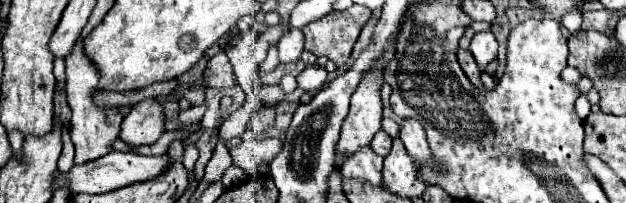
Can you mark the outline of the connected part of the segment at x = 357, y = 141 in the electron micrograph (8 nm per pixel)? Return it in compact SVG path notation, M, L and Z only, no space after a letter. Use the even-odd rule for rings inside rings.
M394 44L388 48L388 52L384 52L384 56L376 62L376 68L372 72L368 72L368 76L364 76L364 80L360 82L360 88L352 94L350 112L348 112L344 124L342 124L340 140L338 140L338 146L336 146L336 152L344 154L344 156L352 156L360 148L368 146L374 132L380 130L380 120L382 120L382 100L380 100L382 76L380 76L380 68L384 68L384 64L388 64L388 60L392 60L392 48L394 48Z

